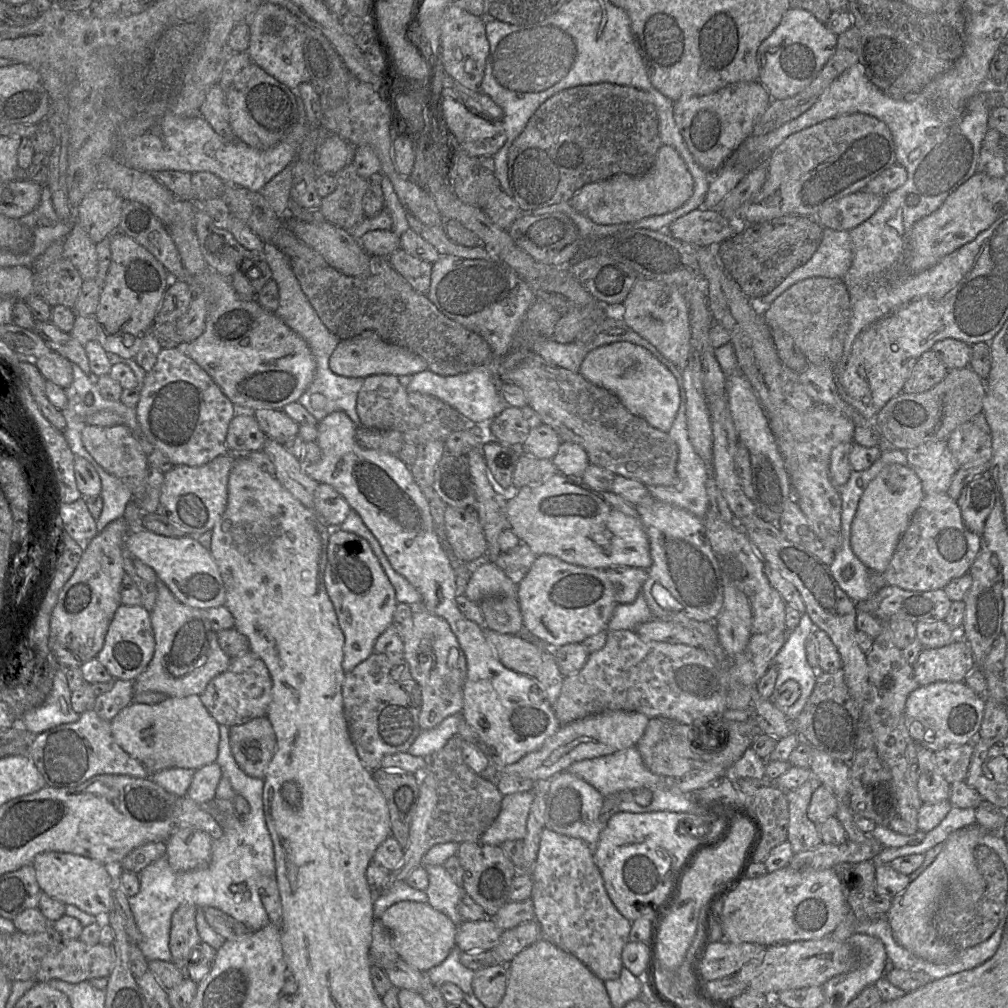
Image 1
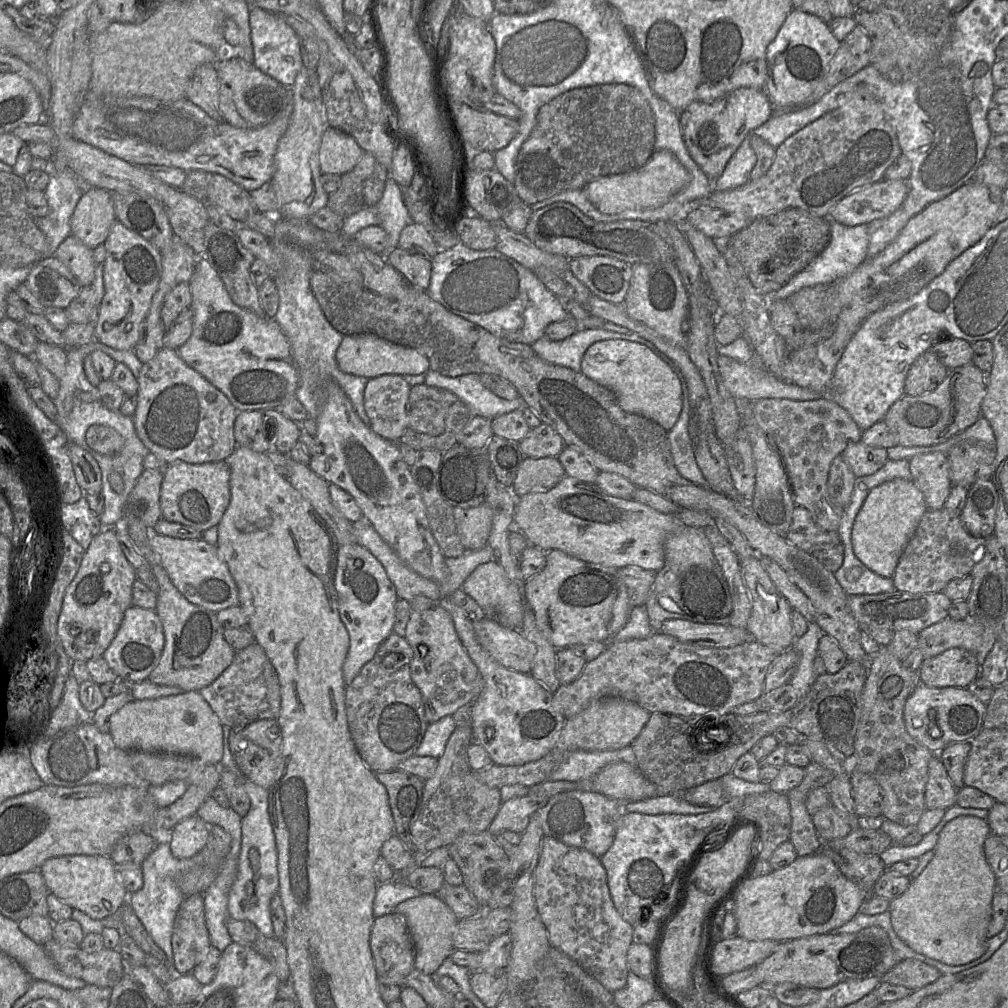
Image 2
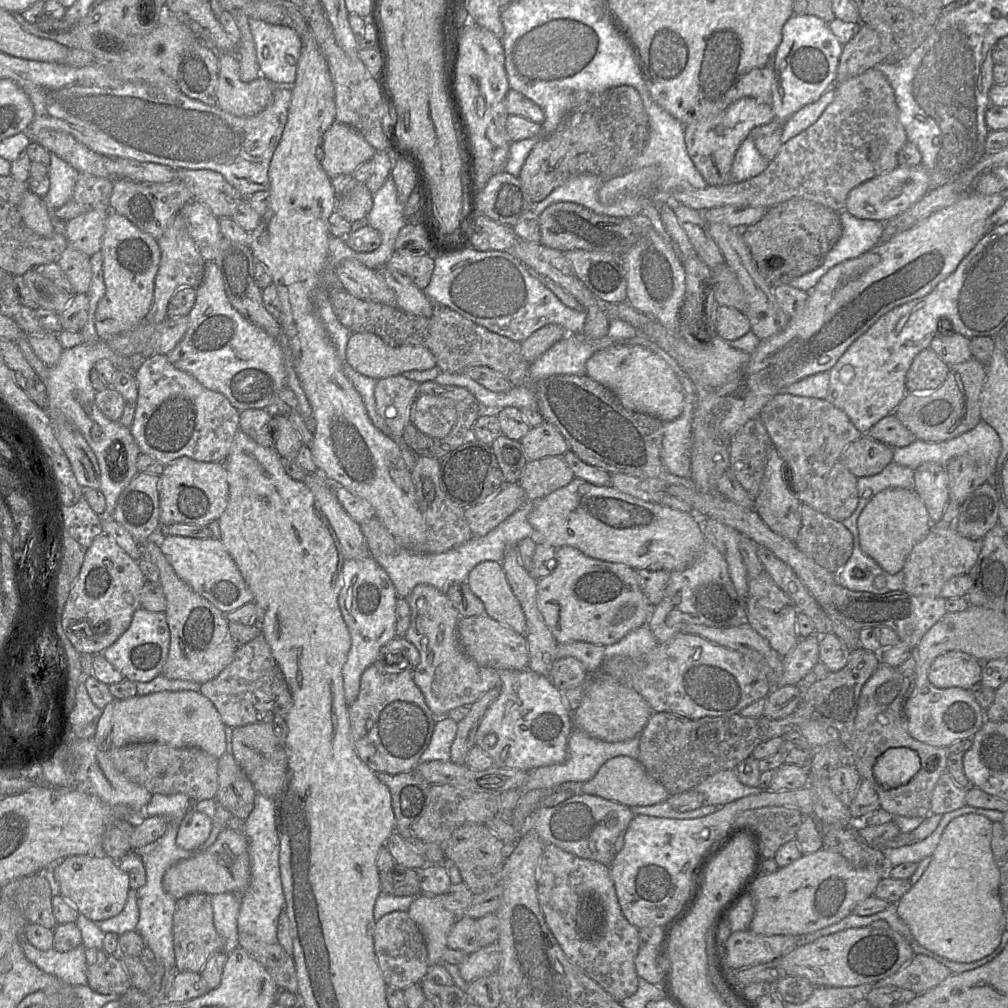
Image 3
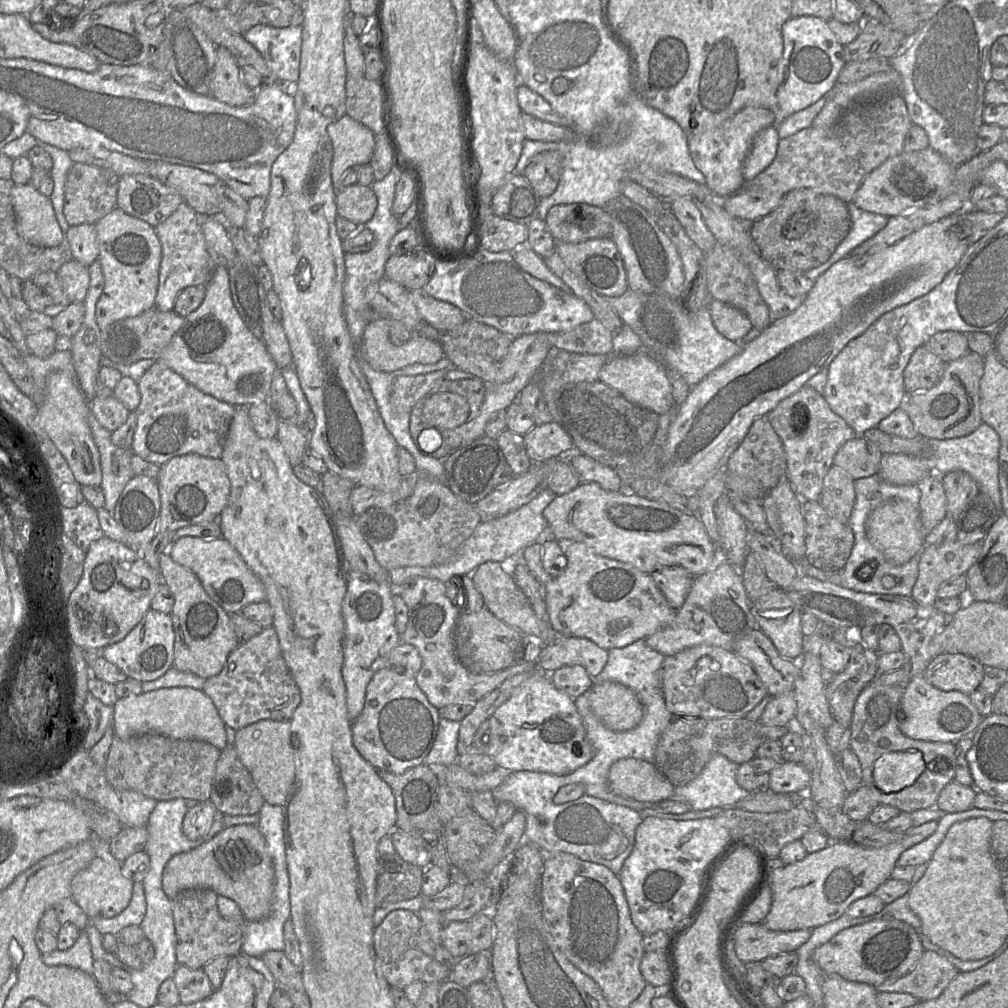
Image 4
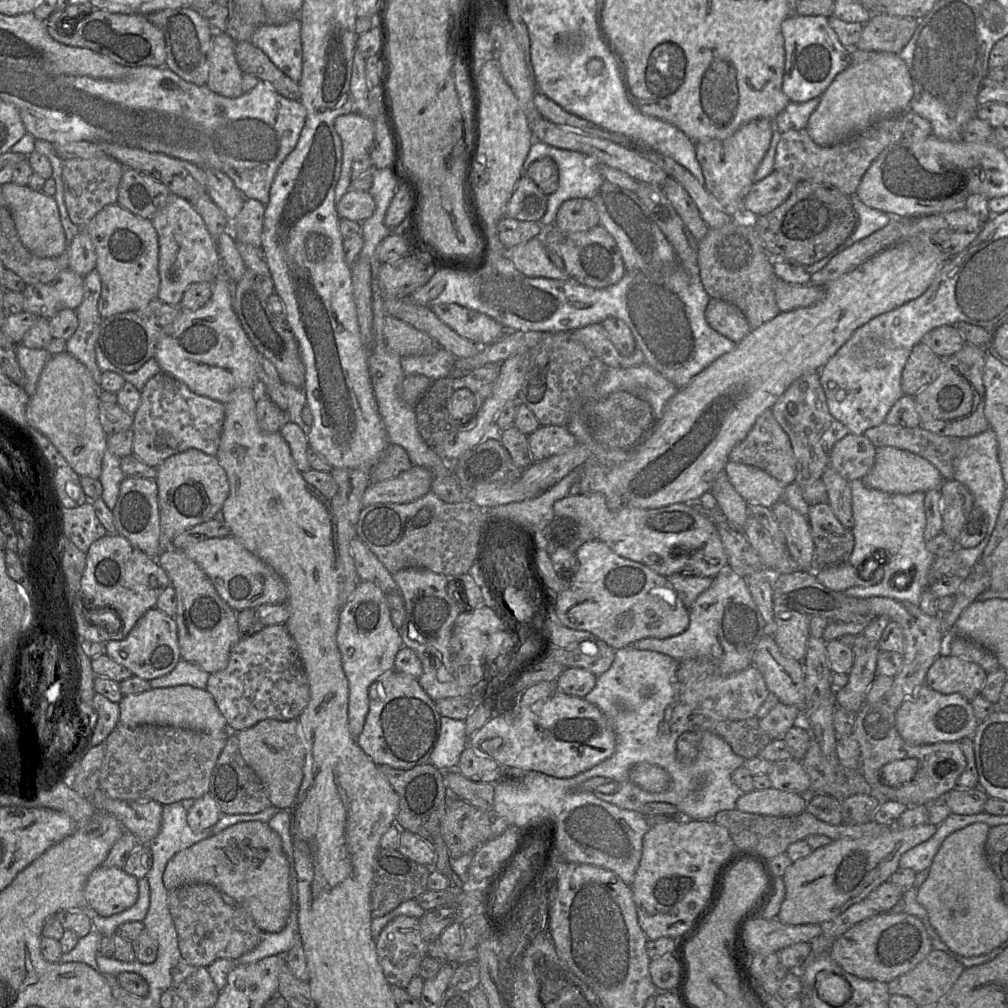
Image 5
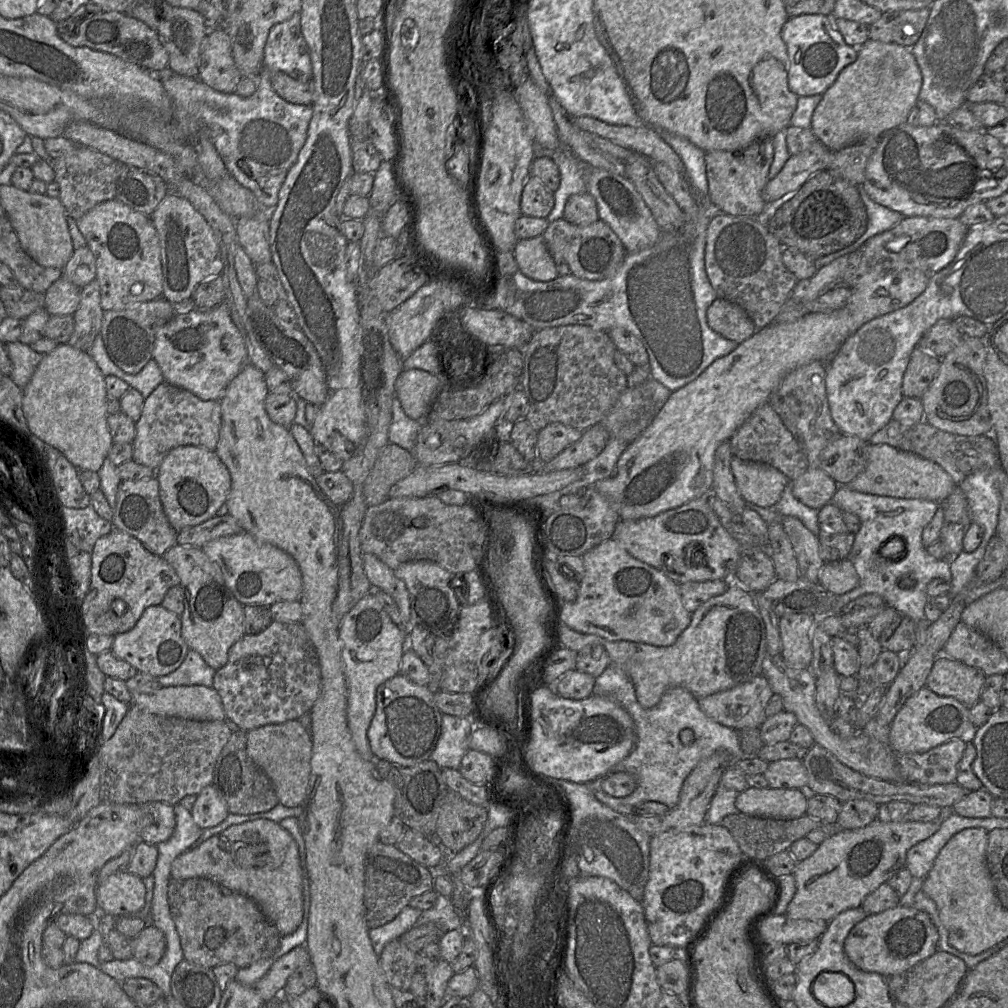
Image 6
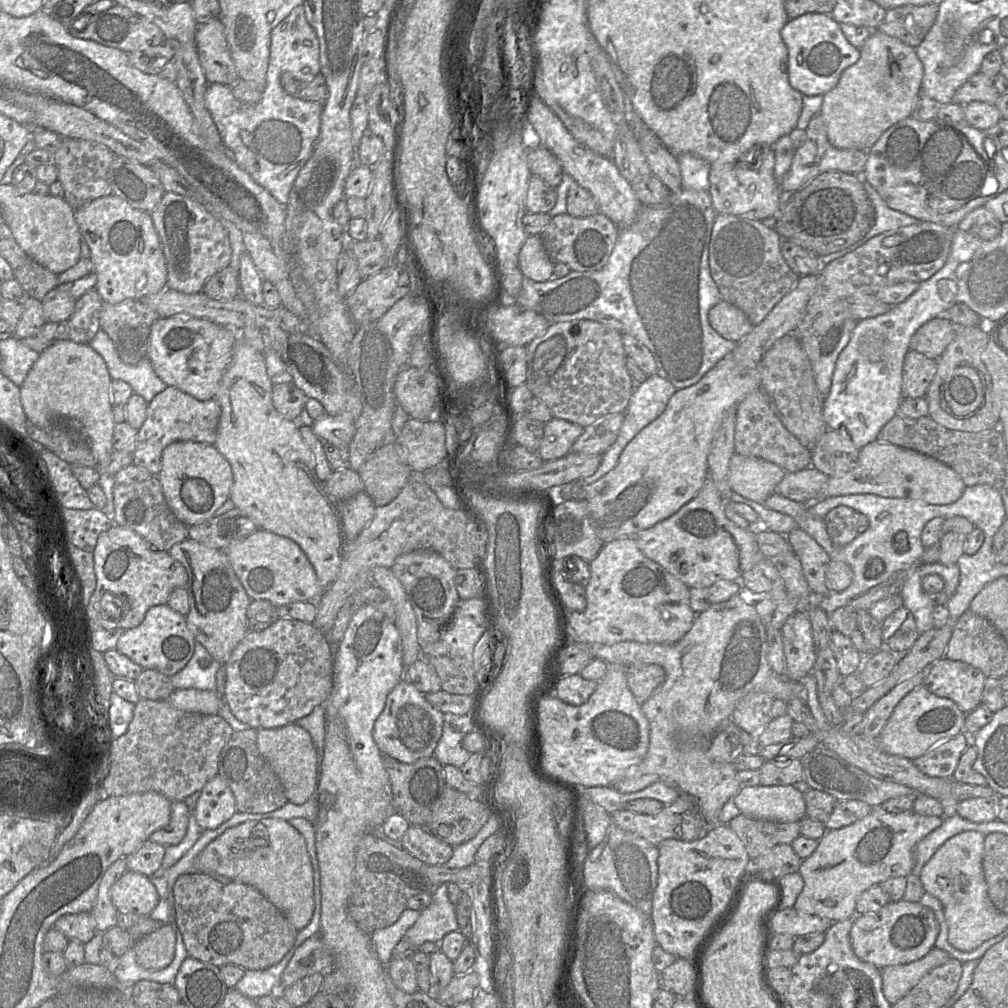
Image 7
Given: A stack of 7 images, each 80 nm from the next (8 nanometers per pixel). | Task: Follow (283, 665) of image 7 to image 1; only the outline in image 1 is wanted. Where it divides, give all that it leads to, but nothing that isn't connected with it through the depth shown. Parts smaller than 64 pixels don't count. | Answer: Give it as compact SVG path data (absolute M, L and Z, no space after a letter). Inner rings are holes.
M251 651L232 659L229 668L213 678L202 694L201 702L219 725L229 728L266 716L272 696L272 680L265 663Z

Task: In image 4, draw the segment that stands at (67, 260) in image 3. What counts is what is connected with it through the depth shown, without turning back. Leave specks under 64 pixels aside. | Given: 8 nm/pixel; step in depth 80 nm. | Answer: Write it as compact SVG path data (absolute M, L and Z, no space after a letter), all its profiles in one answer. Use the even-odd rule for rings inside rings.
M71 259L63 264L57 273L70 303L83 302L90 284L89 267Z

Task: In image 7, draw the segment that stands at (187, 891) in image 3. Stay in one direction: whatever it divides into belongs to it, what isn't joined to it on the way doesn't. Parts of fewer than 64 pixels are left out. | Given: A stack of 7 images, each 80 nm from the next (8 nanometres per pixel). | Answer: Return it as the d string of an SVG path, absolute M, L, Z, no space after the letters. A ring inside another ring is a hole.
M266 818L247 821L227 829L200 853L199 869L203 869L204 872L217 873L231 881L247 884L257 889L286 916L297 931L306 927L313 916L315 908L314 880L310 856L304 837L289 821Z

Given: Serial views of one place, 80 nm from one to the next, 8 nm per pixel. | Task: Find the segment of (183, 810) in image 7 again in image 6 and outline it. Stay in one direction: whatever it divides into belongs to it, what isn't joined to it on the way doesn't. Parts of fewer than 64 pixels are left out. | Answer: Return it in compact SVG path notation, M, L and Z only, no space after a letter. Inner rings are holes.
M163 802L137 805L146 805L148 812L154 815L154 822L142 830L141 841L157 845L168 840L173 834L176 825L173 806Z

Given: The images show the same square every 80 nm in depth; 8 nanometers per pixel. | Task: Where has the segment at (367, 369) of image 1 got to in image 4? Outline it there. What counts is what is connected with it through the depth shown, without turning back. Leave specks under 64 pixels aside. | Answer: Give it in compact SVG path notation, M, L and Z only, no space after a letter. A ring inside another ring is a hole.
M386 319L374 320L367 324L358 354L364 357L374 370L390 373L415 363L434 364L444 357L444 351L437 341L422 336L412 336L402 345L393 344L389 335L389 321Z

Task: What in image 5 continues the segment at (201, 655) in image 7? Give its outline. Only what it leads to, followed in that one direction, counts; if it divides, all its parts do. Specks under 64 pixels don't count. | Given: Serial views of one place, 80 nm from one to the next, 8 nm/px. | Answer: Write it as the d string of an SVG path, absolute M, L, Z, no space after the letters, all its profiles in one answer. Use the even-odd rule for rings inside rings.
M180 660L176 667L168 674L149 681L151 688L190 685L199 689L206 689L211 674L199 666Z

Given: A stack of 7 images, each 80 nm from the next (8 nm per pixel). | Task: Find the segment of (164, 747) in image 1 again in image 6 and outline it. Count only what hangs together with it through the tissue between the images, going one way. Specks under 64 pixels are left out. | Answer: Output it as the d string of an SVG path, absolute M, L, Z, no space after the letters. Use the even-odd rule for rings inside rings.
M201 685L162 687L151 693L132 695L131 704L150 713L197 721L225 721L218 692Z

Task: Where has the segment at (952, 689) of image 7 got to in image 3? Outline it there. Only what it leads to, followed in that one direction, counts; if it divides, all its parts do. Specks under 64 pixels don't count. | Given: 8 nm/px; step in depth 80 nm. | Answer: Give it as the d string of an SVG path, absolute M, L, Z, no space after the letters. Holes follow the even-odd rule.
M948 651L937 656L930 665L928 680L941 689L957 687L970 690L981 682L983 662L961 651Z

